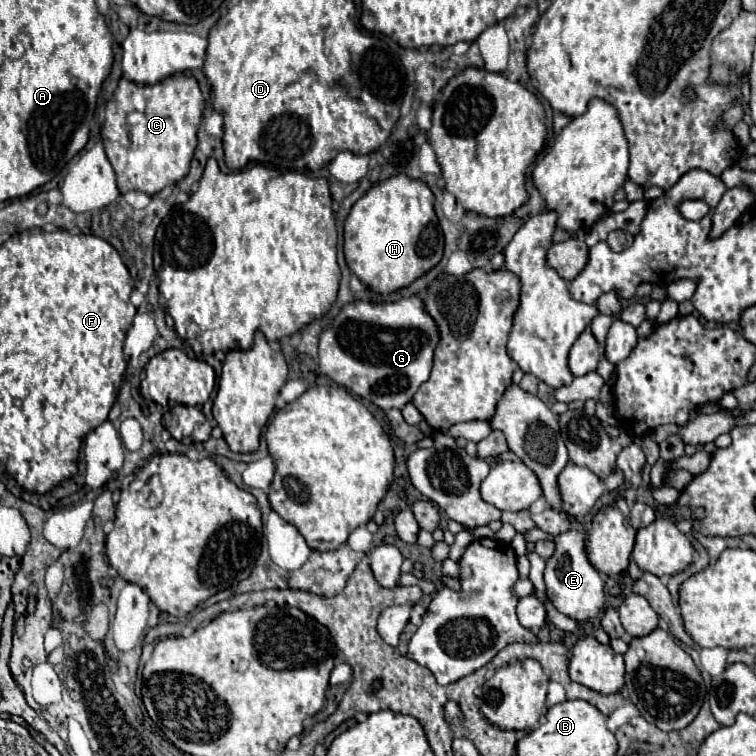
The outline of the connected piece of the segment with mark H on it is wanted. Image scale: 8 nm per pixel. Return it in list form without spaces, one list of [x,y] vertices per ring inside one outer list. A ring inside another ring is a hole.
[[[405,173],[393,175],[373,185],[349,211],[345,219],[345,259],[349,269],[375,293],[391,293],[409,285],[443,257],[443,231],[433,209],[435,195],[427,183],[407,177]]]

